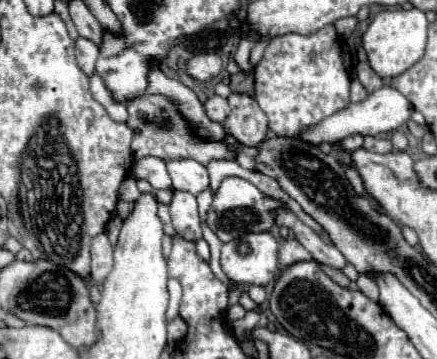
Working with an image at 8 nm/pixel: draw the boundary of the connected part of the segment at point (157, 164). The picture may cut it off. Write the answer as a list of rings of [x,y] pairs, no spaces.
[[[146,156],[146,158],[136,160],[134,174],[136,174],[136,178],[148,180],[154,190],[158,190],[158,188],[172,188],[170,176],[166,172],[166,162],[162,158]]]

